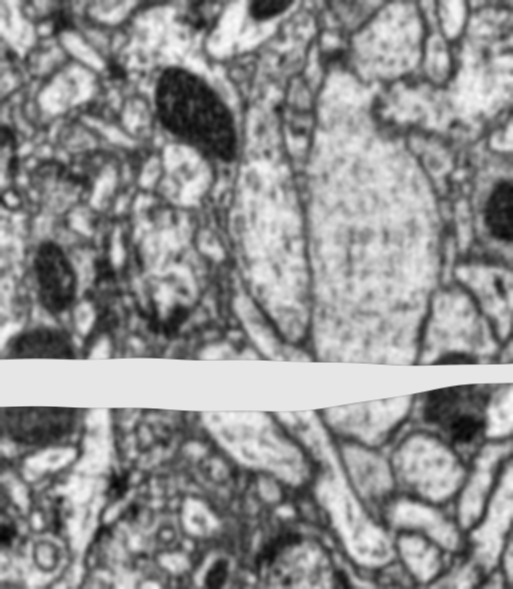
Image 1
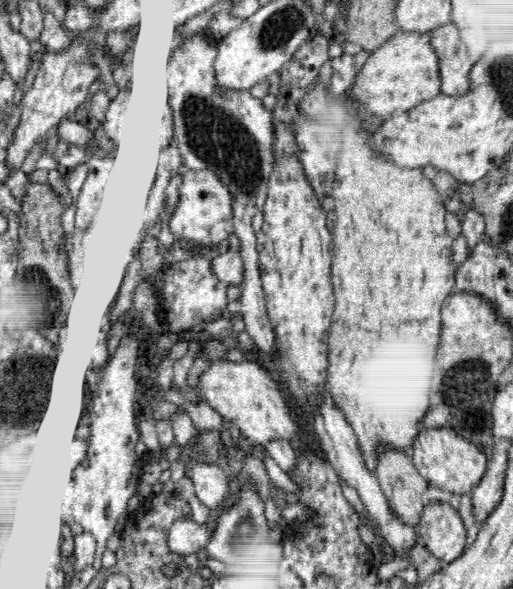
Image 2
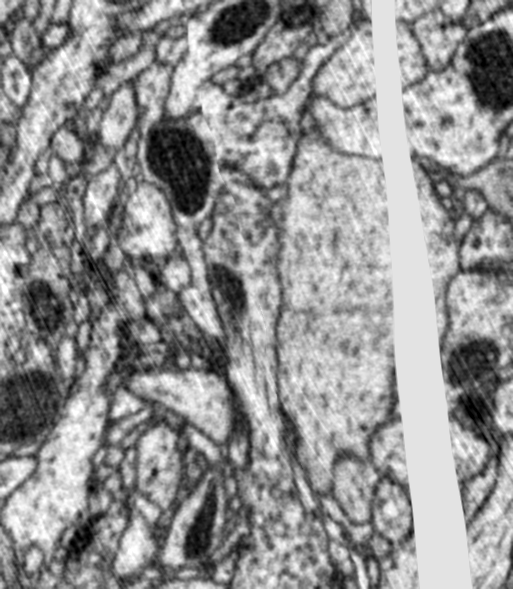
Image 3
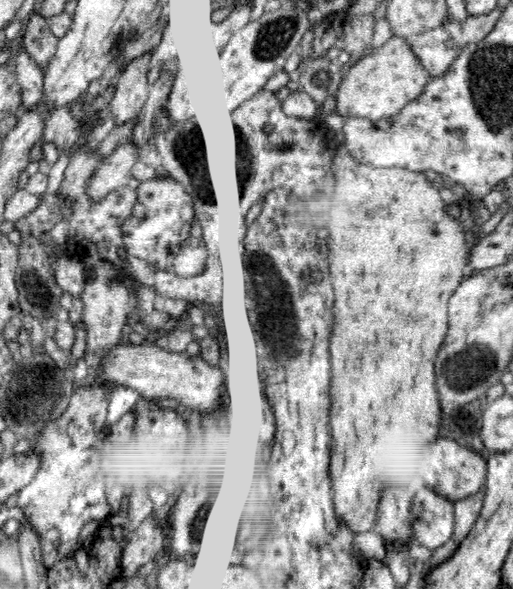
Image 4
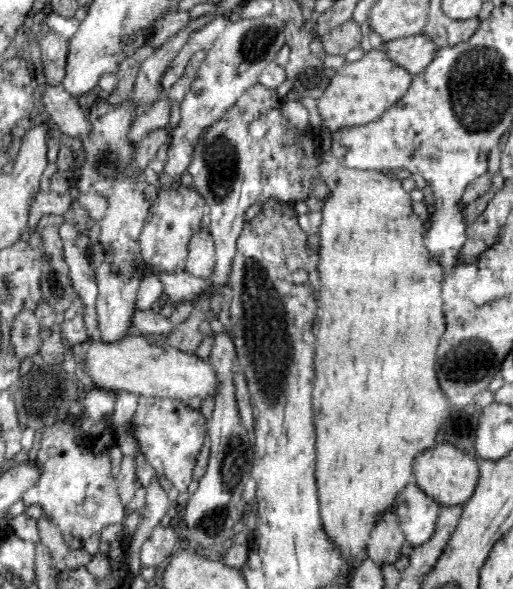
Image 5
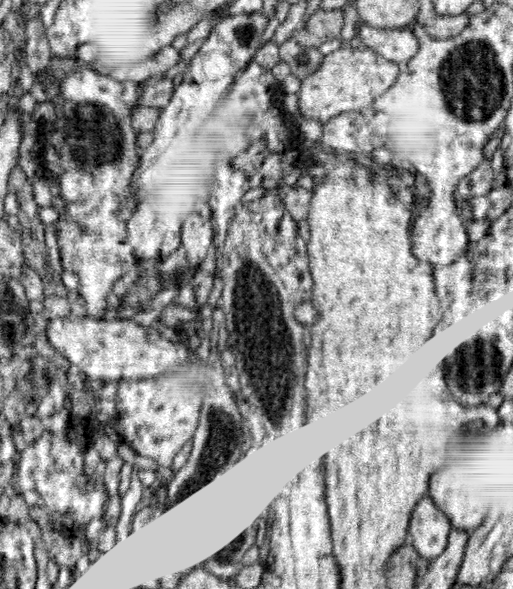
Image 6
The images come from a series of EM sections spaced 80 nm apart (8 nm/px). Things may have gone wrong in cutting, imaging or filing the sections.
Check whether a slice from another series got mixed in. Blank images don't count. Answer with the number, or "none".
none

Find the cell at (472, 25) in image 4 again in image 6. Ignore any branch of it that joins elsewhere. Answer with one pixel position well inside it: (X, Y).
(437, 27)

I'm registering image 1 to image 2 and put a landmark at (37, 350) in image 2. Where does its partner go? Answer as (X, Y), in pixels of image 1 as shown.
(49, 324)

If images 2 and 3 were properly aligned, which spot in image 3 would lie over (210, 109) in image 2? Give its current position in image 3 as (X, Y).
(164, 119)

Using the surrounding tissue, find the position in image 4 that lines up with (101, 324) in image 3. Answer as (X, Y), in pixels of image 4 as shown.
(100, 312)

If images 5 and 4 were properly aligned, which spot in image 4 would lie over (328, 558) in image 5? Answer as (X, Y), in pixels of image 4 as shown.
(338, 558)

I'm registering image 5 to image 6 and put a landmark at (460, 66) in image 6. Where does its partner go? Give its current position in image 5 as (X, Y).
(466, 75)

